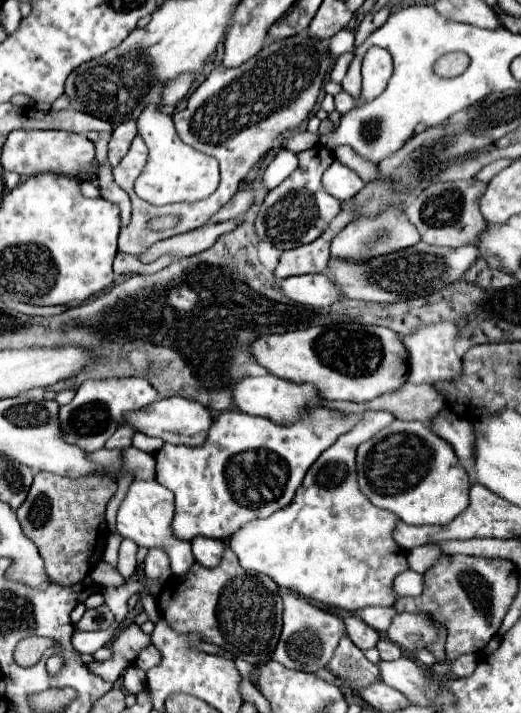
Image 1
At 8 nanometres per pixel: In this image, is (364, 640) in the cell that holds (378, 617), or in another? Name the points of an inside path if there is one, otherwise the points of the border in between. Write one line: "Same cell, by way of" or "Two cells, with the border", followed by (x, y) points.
Two cells, with the border (352, 614), (355, 618), (362, 620), (367, 626), (381, 634)

